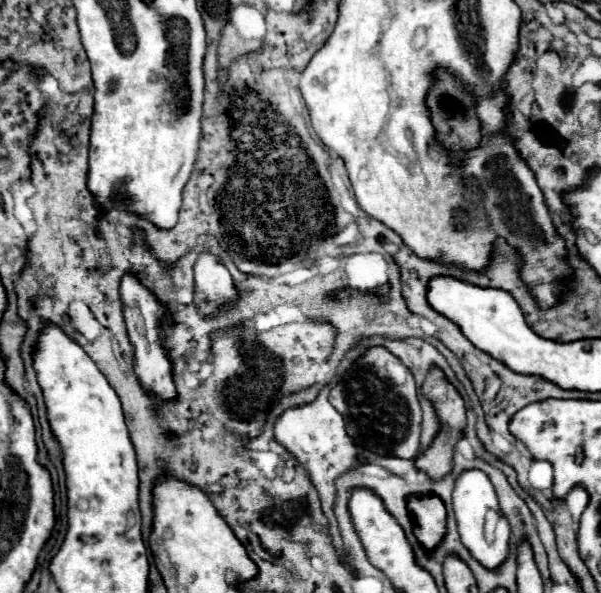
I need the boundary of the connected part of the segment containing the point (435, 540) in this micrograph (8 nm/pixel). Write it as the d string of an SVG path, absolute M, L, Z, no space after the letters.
M425 494L425 498L407 498L407 508L413 518L413 534L427 548L433 550L445 534L445 506L435 494Z

